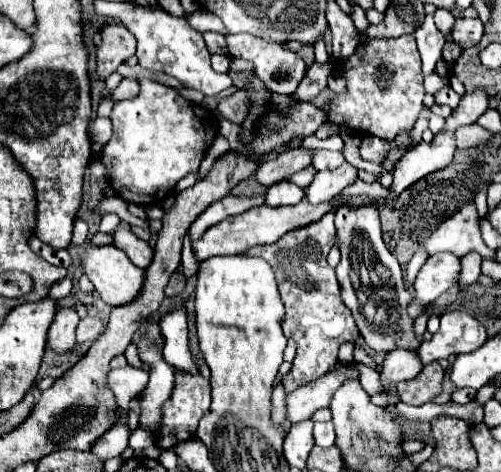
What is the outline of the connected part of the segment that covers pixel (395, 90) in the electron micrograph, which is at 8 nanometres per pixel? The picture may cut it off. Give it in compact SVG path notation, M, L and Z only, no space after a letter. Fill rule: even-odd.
M413 35L397 39L371 39L365 47L357 47L355 55L339 63L339 71L347 81L347 91L337 95L329 89L321 91L311 103L323 105L327 97L333 97L329 119L337 125L347 123L355 133L371 133L381 139L395 139L399 131L411 131L423 109L423 73L421 57Z

